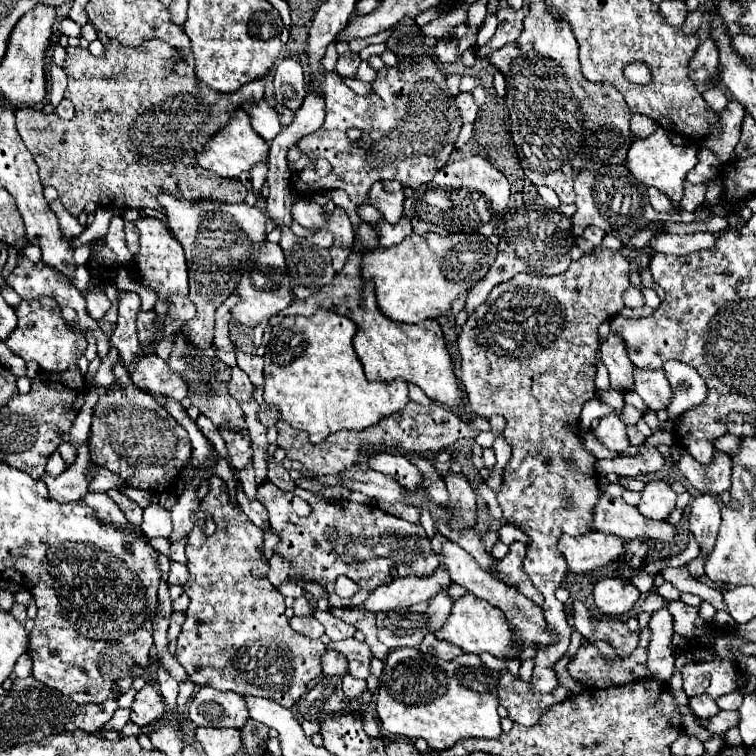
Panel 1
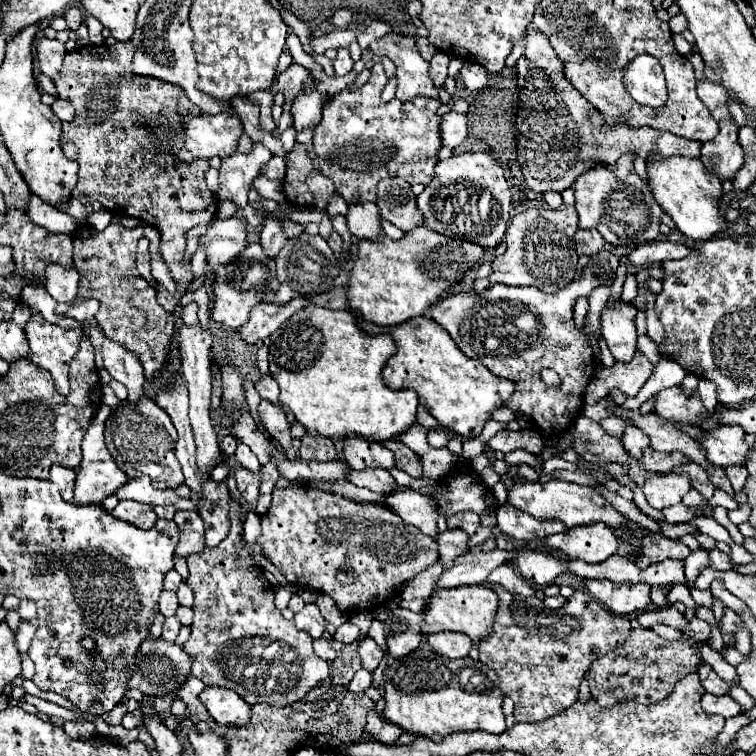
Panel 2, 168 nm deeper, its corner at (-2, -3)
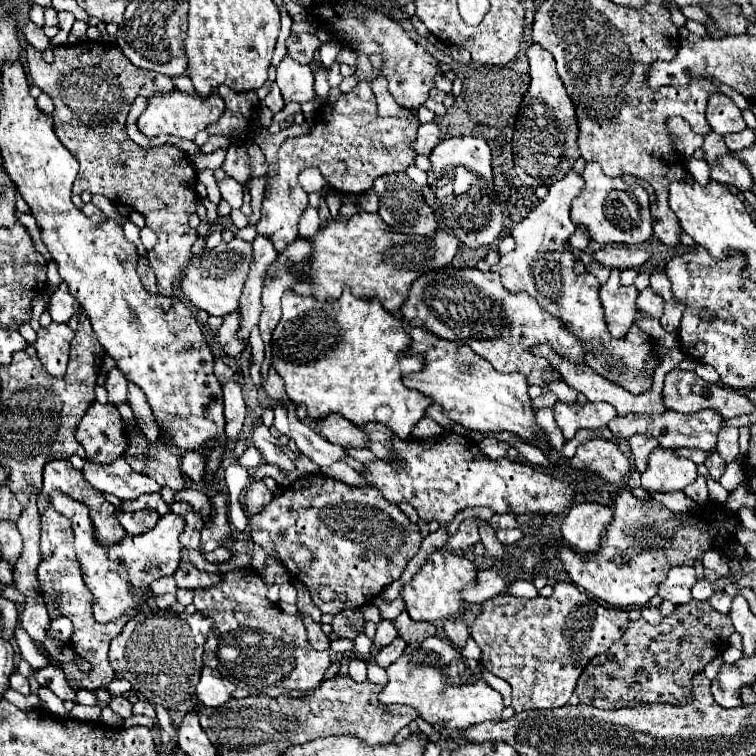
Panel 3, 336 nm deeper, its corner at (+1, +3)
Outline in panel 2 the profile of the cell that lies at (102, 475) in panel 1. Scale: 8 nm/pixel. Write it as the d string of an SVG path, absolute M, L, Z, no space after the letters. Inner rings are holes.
M142 474L140 478L130 478L124 486L120 486L120 490L116 492L116 498L120 500L136 500L136 502L144 502L150 506L156 504L172 504L178 510L194 510L192 502L186 498L178 498L172 490L158 490L150 484L150 478L146 474Z

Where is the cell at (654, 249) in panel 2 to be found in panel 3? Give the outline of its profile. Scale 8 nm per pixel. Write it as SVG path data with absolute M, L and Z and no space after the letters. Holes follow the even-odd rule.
M607 246L601 248L599 252L593 254L593 262L605 268L637 268L641 266L645 260L651 258L651 252L647 248L637 248L637 246Z

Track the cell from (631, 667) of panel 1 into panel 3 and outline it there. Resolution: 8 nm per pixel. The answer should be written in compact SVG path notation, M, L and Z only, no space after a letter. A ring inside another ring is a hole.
M691 600L689 604L679 604L677 610L661 620L661 624L651 626L643 618L631 622L627 632L617 640L607 652L595 656L577 682L577 696L581 704L613 710L613 708L633 708L637 704L687 704L689 702L689 684L697 672L729 646L729 636L733 634L733 624L729 616L719 614L711 608L709 602Z

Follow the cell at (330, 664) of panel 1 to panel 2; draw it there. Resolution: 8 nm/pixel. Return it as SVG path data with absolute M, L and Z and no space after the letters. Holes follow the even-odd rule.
M314 640L314 652L322 658L322 660L326 660L326 662L334 662L336 660L336 656L340 654L340 650L344 648L344 644L340 644L340 642L336 642L336 640Z

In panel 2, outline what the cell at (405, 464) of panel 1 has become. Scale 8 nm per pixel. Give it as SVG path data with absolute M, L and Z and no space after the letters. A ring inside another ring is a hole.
M348 438L344 440L342 454L344 454L344 460L354 470L366 470L366 468L392 470L396 468L394 454L380 442L368 442L364 438Z

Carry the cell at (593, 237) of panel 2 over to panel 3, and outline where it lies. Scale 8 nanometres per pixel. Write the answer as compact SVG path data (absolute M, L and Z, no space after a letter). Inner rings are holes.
M577 228L575 230L575 234L569 238L569 242L571 242L571 246L573 248L577 248L577 250L585 250L587 248L587 244L589 244L589 232L587 232L587 228Z

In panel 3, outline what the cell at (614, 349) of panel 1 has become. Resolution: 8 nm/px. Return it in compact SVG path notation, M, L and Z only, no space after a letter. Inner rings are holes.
M611 270L609 280L601 286L601 304L609 332L613 332L613 336L617 338L623 338L635 320L635 300L639 292L635 286L621 286L619 274L621 270Z

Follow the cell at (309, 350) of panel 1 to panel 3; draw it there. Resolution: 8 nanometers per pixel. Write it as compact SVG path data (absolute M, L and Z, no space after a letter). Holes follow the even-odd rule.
M347 288L337 300L319 302L313 296L301 296L287 292L283 296L283 318L273 332L273 368L285 380L287 396L295 404L303 404L313 420L339 412L353 424L381 422L393 430L399 438L409 438L413 426L425 416L431 400L417 390L409 390L403 384L403 376L423 368L423 356L407 354L411 336L403 328L403 320L391 312L385 312L377 300L355 298Z

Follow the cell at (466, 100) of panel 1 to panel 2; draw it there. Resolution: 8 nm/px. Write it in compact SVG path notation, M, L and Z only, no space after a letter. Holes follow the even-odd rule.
M448 112L442 116L442 144L460 146L468 134L468 116L464 112Z

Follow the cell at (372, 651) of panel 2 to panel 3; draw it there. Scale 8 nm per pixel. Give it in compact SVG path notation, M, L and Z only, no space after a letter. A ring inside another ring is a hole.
M381 620L381 622L377 624L377 634L375 634L375 638L373 638L373 644L375 644L377 648L383 648L383 646L391 644L397 636L399 636L399 630L397 630L395 622Z

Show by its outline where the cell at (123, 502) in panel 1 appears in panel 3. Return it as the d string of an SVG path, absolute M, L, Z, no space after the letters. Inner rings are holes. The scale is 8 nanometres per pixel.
M153 510L117 512L115 516L117 516L117 520L121 522L121 526L127 530L129 536L139 536L139 534L149 532L149 530L157 524L157 520L159 520L159 514L153 512Z

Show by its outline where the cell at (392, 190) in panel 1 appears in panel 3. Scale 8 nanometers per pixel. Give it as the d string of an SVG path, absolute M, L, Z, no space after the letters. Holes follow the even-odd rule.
M397 172L397 174L385 174L381 178L375 180L373 186L377 198L379 198L379 210L377 214L381 216L381 220L387 224L387 228L391 232L405 232L405 234L419 234L425 238L431 238L437 230L439 224L431 212L431 208L427 206L421 186L415 184L405 172Z

